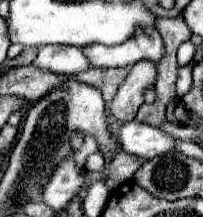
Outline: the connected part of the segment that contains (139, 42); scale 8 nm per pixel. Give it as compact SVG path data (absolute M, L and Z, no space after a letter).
M139 30L135 38L119 46L85 46L87 58L91 58L93 66L99 68L119 68L119 66L133 66L139 60L159 62L165 54L163 38L157 30Z

